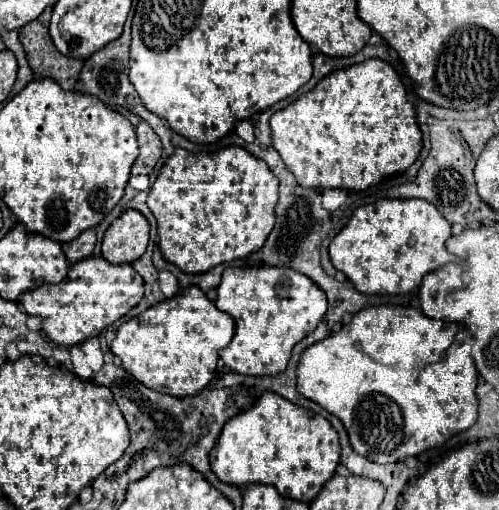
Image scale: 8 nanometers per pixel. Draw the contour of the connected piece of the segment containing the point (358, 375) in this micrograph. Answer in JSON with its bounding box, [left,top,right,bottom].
[296,306,478,464]

